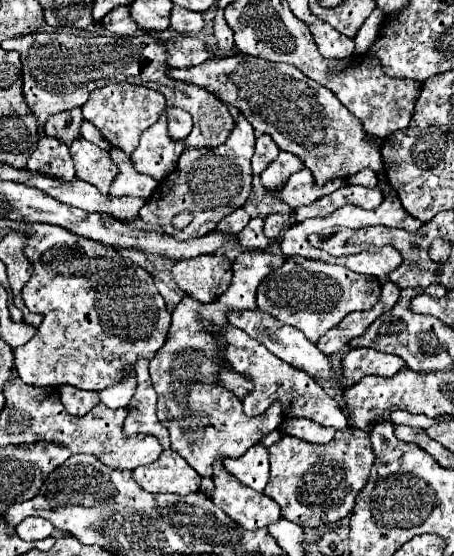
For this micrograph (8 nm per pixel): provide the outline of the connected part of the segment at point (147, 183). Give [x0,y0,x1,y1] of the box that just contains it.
[109,147,157,197]

